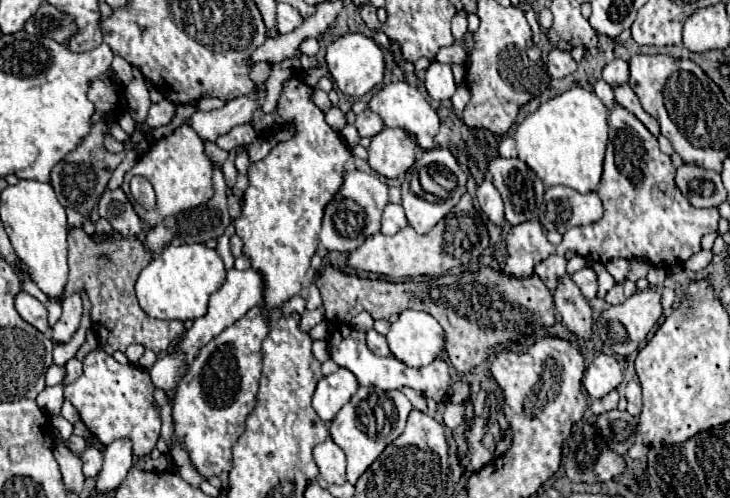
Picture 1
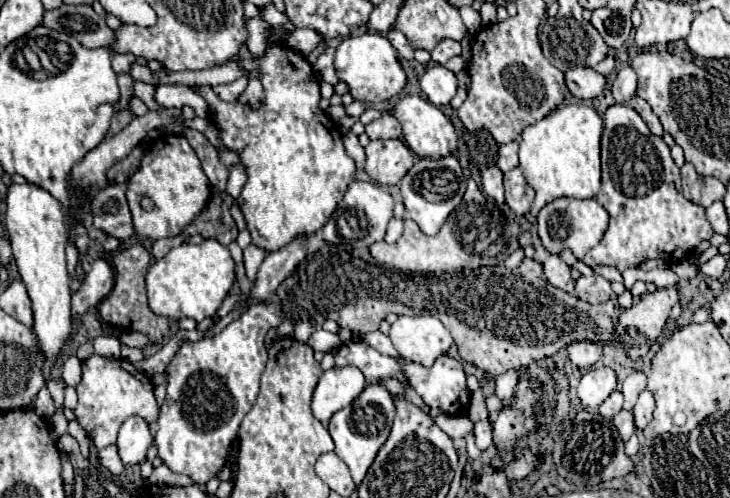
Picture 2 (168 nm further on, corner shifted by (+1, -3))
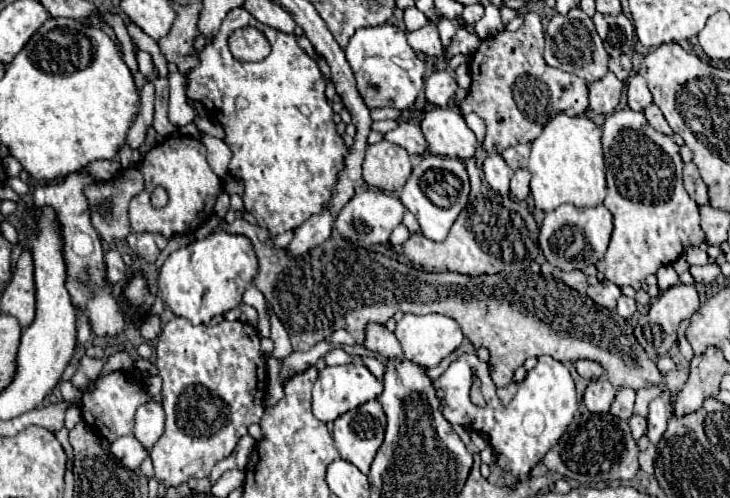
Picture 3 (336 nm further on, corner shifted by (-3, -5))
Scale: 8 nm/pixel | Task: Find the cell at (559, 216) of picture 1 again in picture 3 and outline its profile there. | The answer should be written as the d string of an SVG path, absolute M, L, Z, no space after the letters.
M560 205L558 209L546 213L538 243L544 251L544 257L550 265L562 269L562 271L574 271L584 269L586 265L596 265L608 249L608 241L612 235L612 213L604 207L574 207L574 205Z

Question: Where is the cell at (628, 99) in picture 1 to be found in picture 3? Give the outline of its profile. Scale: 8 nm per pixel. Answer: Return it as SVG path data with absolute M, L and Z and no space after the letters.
M650 105L648 109L644 109L644 115L646 115L648 123L650 123L656 131L660 131L660 133L664 133L664 135L670 135L670 137L672 137L672 129L670 129L668 121L664 119L662 111L660 111L656 105Z

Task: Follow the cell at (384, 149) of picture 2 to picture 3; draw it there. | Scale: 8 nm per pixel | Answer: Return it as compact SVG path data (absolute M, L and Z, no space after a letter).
M380 141L376 145L368 145L362 167L364 181L370 187L396 191L408 181L412 171L412 159L402 147L390 141Z

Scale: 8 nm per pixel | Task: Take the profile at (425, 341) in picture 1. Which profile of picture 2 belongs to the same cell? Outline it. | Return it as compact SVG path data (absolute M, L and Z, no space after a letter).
M398 317L390 327L400 357L430 367L452 345L450 331L436 317Z

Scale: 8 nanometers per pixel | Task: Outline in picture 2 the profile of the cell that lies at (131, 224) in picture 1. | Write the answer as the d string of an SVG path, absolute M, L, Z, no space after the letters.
M126 183L106 185L92 197L90 203L94 215L94 227L122 241L134 235L132 215L124 193L126 193Z

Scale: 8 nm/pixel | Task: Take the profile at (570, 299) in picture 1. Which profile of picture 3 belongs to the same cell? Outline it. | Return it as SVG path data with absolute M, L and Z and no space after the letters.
M576 361L576 369L578 369L578 373L582 377L592 379L592 381L596 381L598 377L604 375L604 369L598 363L594 363L594 361Z

